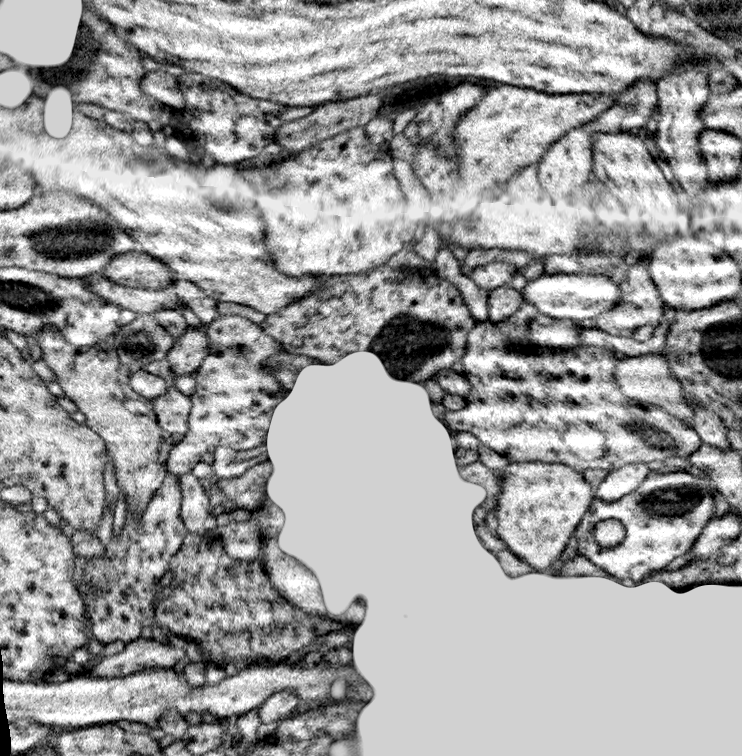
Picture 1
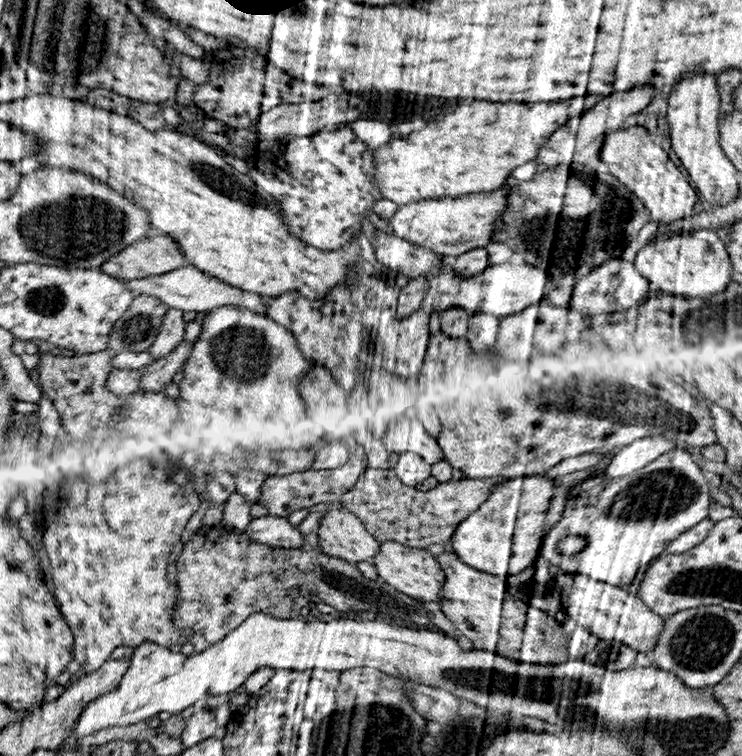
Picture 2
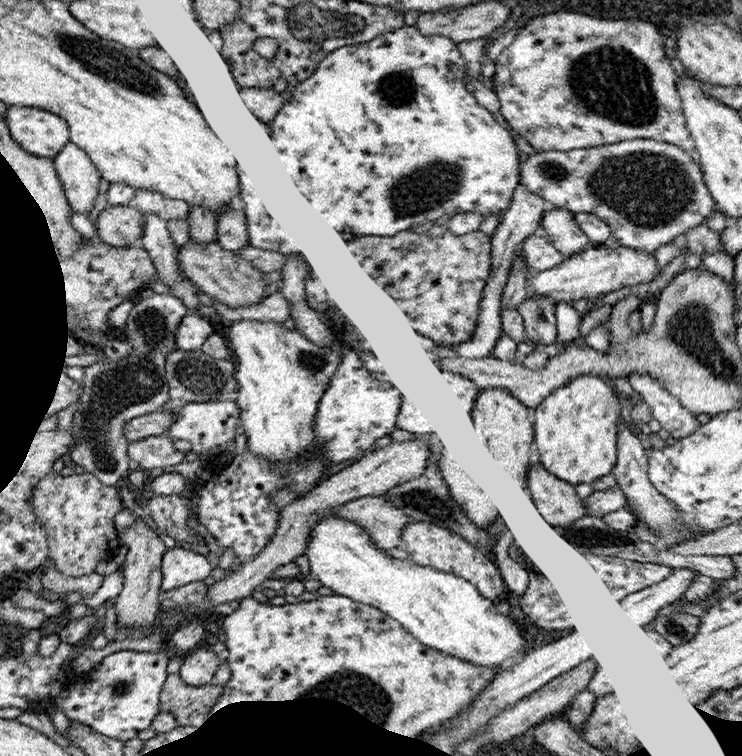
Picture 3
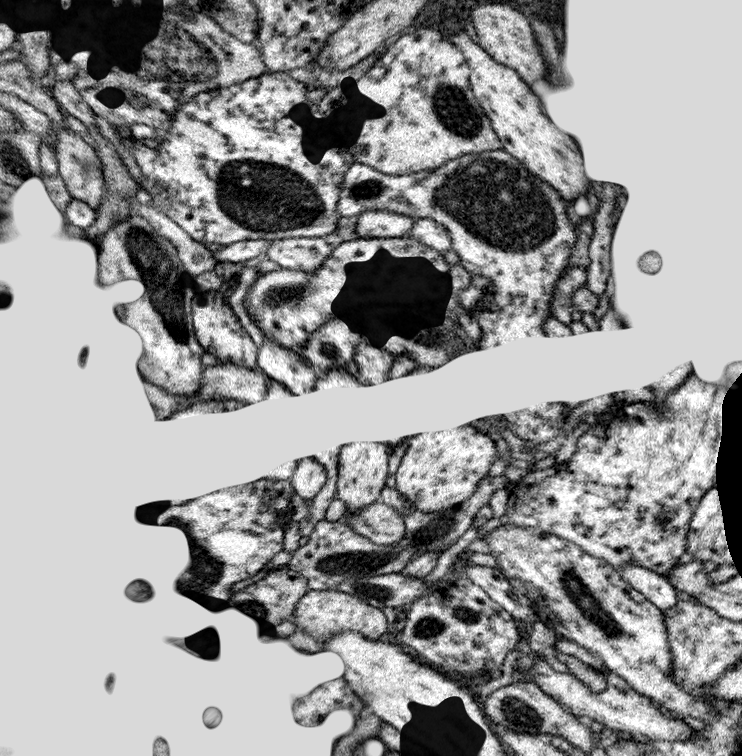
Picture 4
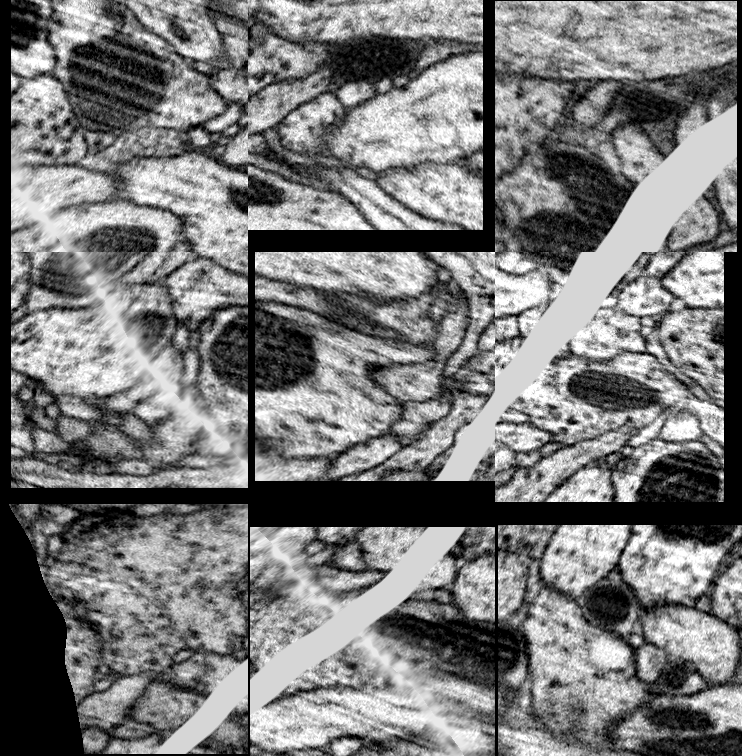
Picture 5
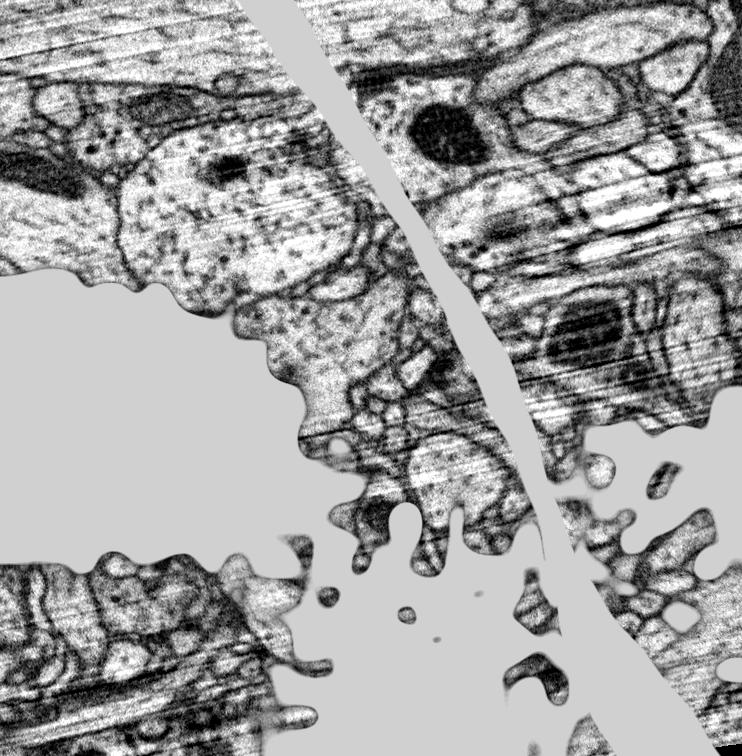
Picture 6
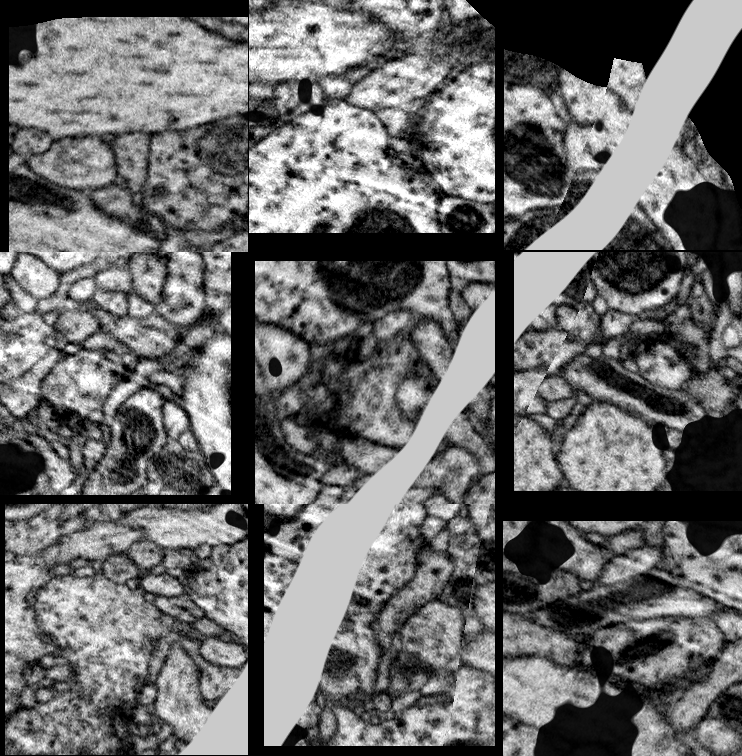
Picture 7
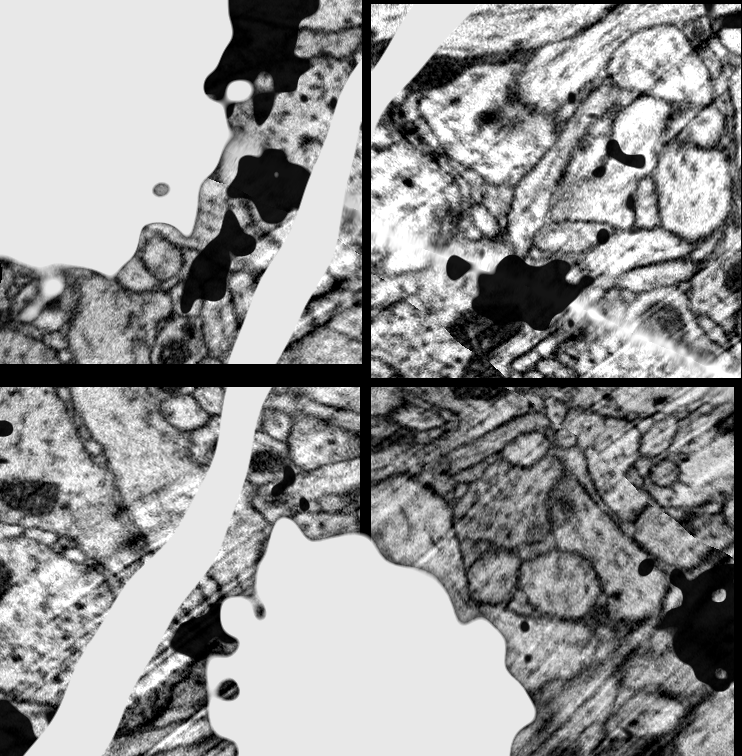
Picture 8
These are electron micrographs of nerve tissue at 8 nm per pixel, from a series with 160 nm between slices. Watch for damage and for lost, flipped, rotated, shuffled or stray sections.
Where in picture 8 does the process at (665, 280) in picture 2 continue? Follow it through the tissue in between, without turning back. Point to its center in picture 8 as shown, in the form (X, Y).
(695, 195)

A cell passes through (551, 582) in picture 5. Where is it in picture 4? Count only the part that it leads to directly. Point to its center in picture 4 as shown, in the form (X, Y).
(441, 468)

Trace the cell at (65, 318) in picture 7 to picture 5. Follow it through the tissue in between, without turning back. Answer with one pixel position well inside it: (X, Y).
(175, 252)

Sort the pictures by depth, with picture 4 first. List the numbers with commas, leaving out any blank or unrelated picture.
4, 7, 3, 6, 8, 1, 2, 5

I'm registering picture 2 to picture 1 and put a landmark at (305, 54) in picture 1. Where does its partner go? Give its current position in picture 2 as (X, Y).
(314, 37)

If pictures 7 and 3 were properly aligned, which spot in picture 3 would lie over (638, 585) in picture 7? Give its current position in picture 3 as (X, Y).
(594, 528)

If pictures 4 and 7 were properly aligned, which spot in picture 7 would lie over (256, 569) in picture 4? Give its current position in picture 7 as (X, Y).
(407, 607)

